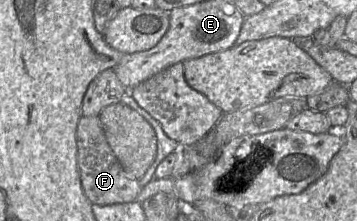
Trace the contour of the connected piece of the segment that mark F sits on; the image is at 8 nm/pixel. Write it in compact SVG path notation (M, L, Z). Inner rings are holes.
M82 116L77 125L77 163L84 194L92 204L109 205L136 200L142 186L122 168L109 146L98 116Z

